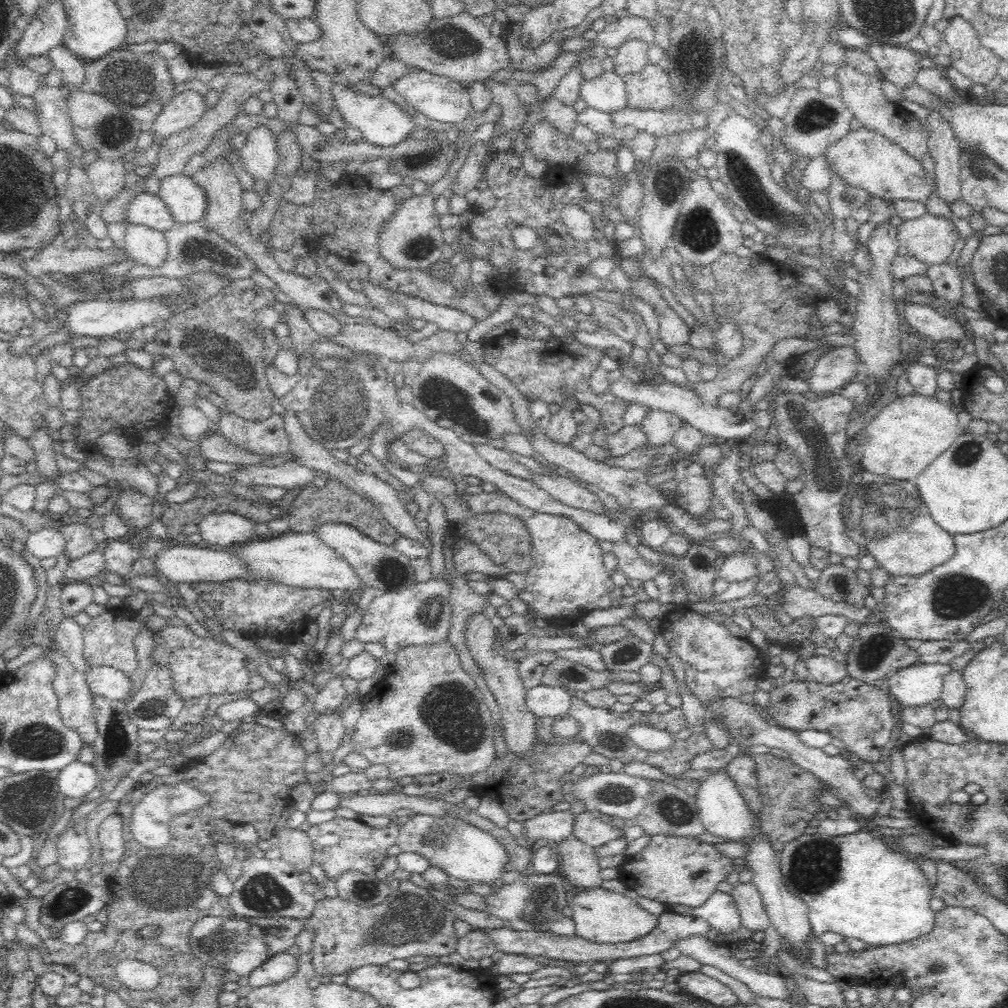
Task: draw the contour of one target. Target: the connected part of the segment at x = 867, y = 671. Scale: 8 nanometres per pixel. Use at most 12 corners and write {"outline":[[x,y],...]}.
{"outline":[[883,621],[860,626],[847,676],[869,686],[916,665],[918,650]]}

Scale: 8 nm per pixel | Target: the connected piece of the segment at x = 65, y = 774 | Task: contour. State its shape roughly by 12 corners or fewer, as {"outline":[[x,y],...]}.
{"outline":[[91,764],[59,772],[62,798],[85,798],[101,784]]}

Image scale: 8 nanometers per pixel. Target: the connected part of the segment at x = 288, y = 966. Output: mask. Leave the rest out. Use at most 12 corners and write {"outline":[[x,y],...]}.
{"outline":[[284,951],[255,968],[248,986],[282,982],[296,972],[297,960]]}

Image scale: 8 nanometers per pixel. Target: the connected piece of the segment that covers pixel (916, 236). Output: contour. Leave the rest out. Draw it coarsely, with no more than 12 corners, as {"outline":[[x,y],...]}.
{"outline":[[929,213],[902,221],[901,251],[945,264],[962,239],[952,219]]}

